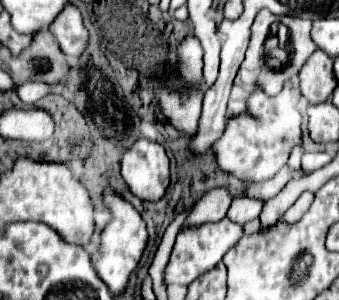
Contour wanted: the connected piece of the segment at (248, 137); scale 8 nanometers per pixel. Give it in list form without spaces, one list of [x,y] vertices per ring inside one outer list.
[[[285,82],[283,92],[277,96],[267,96],[257,88],[247,98],[247,110],[239,116],[227,120],[225,134],[213,144],[215,164],[229,176],[245,182],[265,182],[273,178],[285,164],[293,146],[303,144],[301,112],[299,112],[299,90],[293,90],[291,82]]]

